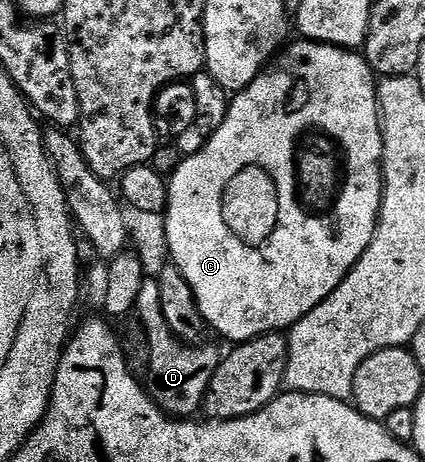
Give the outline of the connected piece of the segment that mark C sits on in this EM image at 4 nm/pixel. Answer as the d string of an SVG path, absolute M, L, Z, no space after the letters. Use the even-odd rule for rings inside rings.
M297 40L287 50L272 63L271 68L262 72L252 84L230 101L223 124L210 136L208 144L199 152L182 157L173 179L169 178L167 182L169 207L164 208L163 215L169 245L168 261L177 267L183 280L191 284L191 292L195 296L199 312L205 318L206 327L210 331L218 330L223 337L230 338L230 343L233 344L249 342L260 334L288 331L324 298L331 296L331 292L339 288L353 265L361 259L363 252L367 252L373 233L377 231L377 220L381 216L385 145L381 139L382 116L378 109L379 88L376 82L378 79L372 65L352 49L326 46L323 42Z

